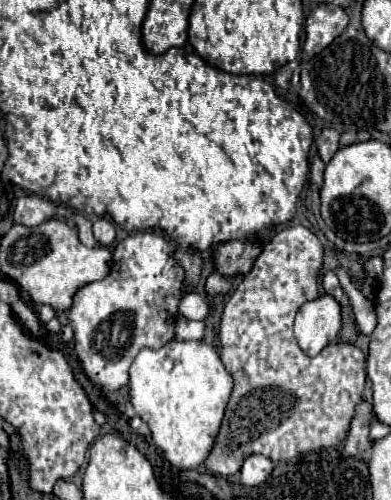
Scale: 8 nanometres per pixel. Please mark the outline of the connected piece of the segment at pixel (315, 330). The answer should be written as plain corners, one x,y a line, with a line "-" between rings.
320,295
316,301
308,301
300,307
294,323
294,335
300,349
308,357
314,357
336,339
340,325
340,303
332,295

